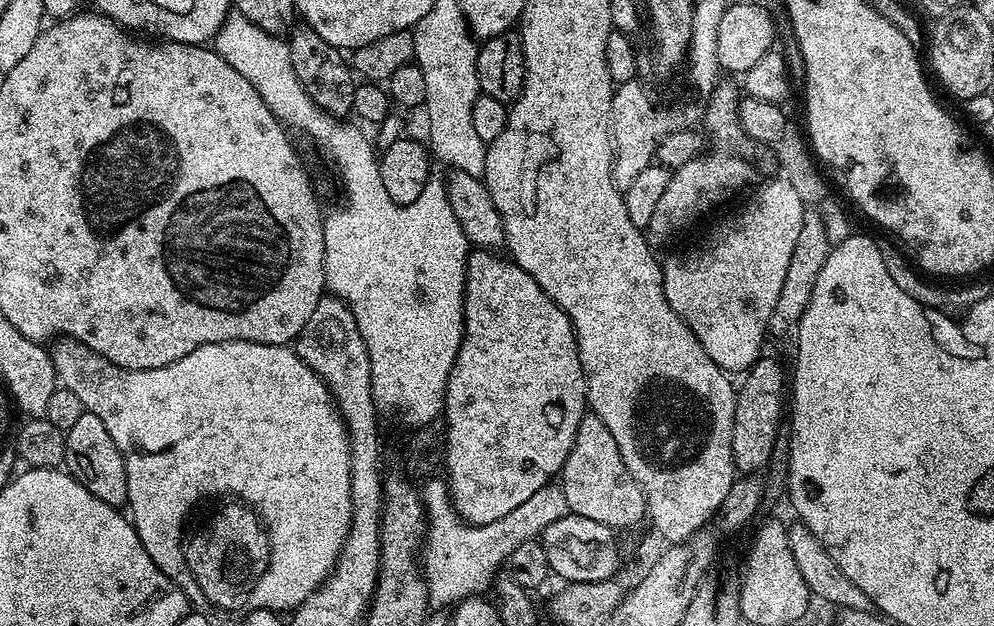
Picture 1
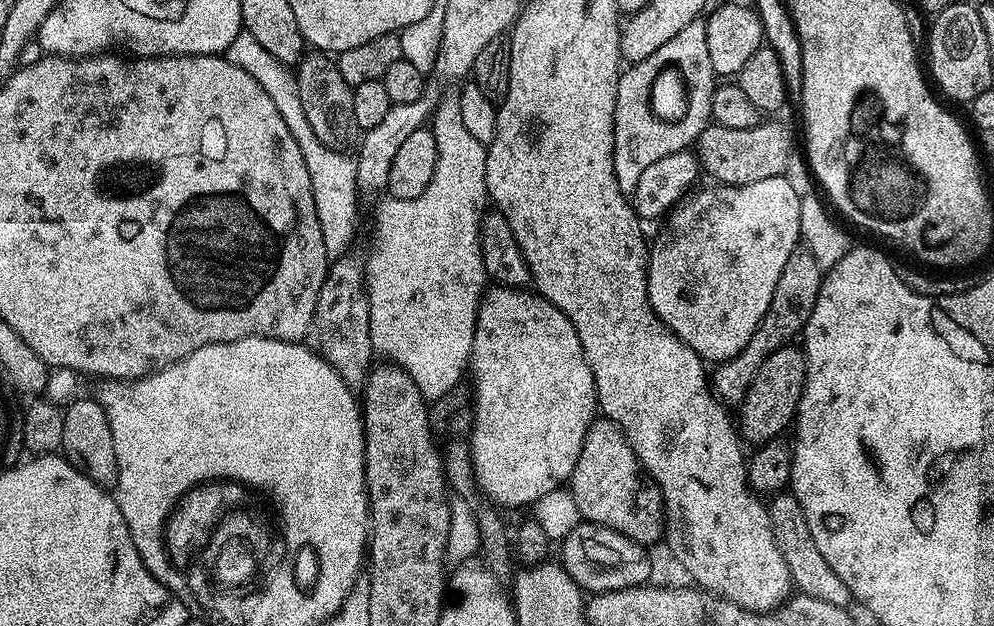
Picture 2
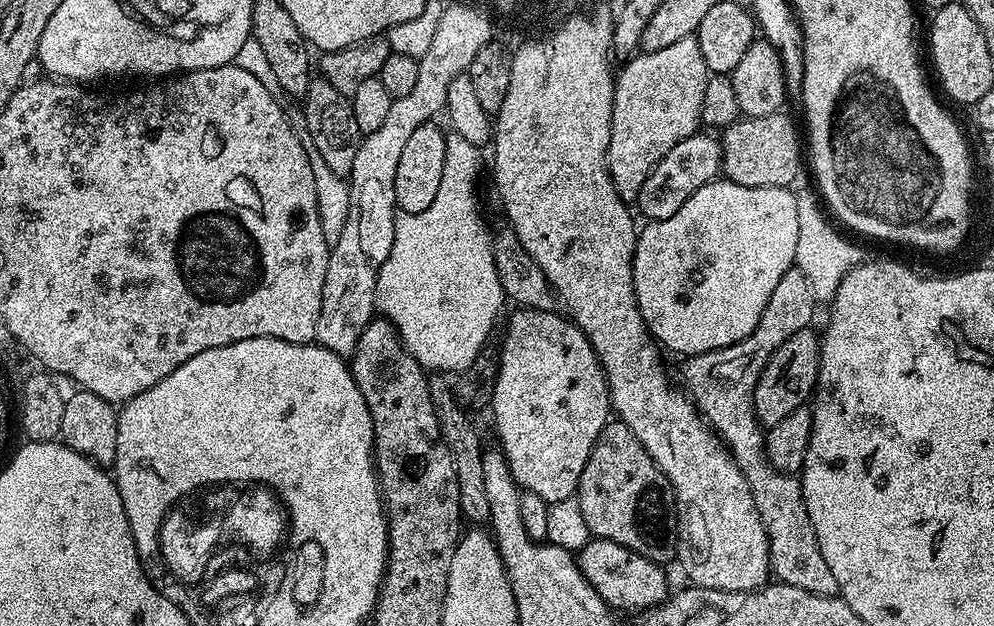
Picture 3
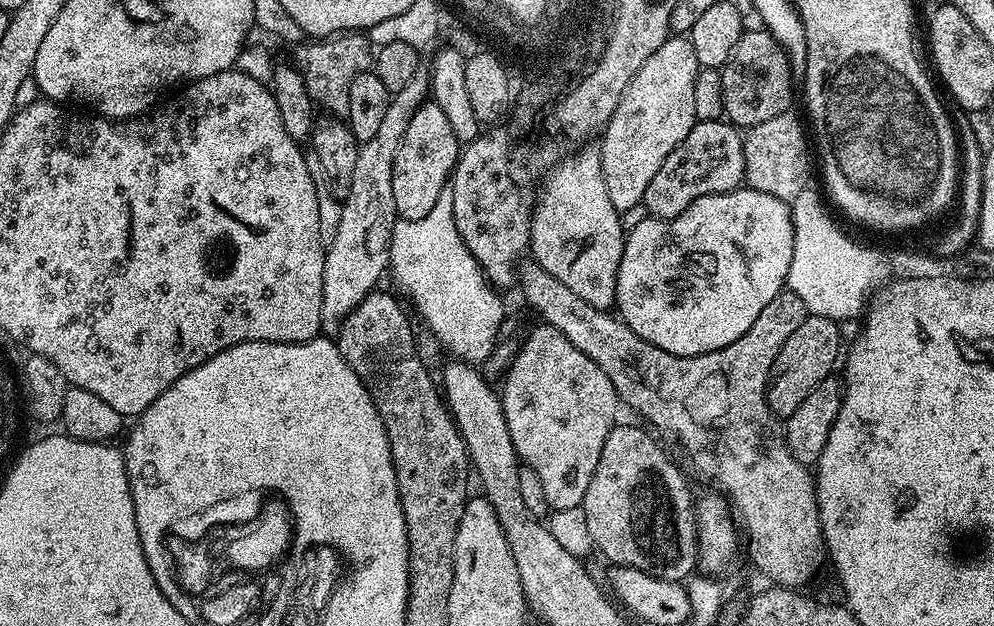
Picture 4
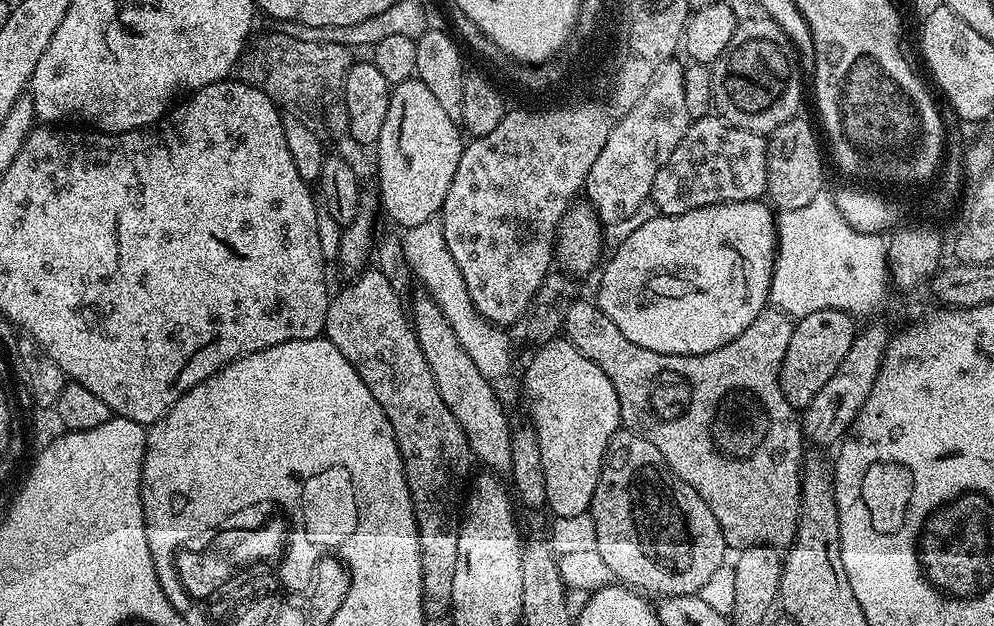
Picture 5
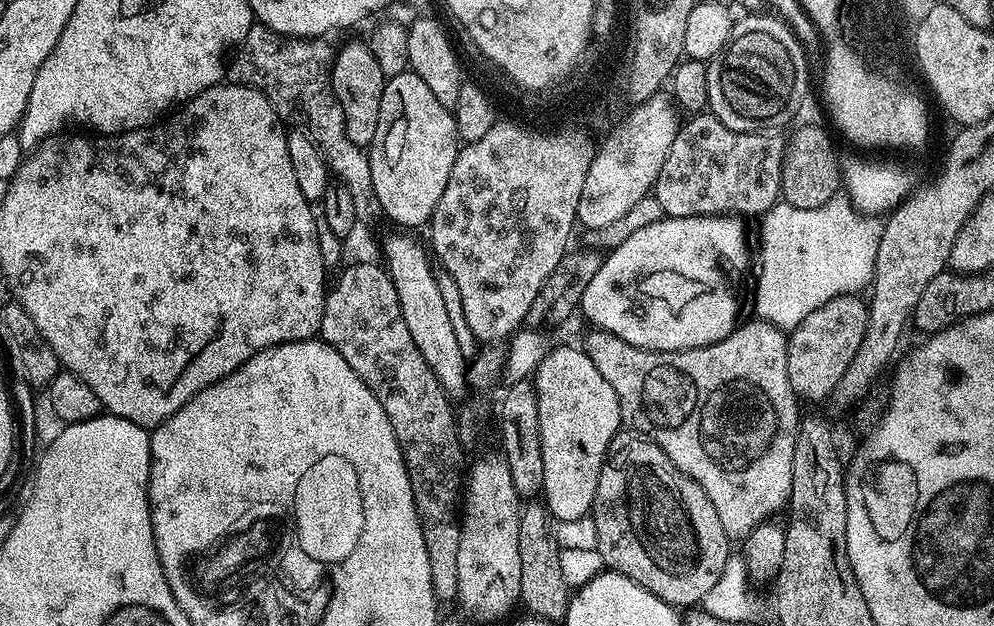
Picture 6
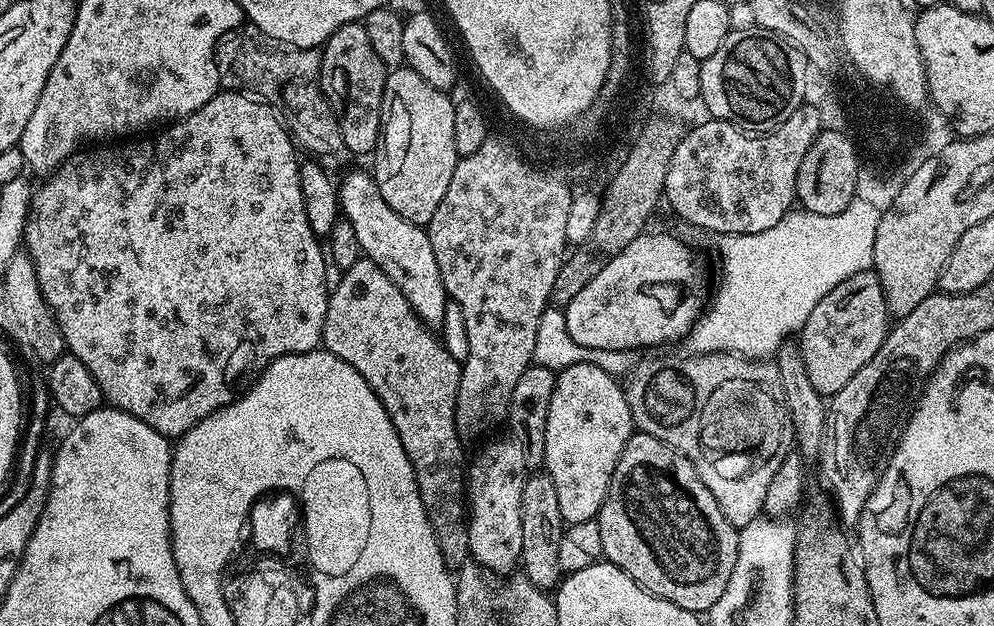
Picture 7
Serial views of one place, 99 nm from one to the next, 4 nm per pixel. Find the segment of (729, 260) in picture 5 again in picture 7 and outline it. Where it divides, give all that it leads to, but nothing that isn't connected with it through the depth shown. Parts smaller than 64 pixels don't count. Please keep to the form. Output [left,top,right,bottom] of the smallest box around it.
[563,232,700,352]

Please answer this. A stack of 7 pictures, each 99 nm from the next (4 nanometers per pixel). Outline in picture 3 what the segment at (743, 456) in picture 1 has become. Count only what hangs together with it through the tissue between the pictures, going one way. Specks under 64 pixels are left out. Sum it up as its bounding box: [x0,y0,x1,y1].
[754,326,820,429]

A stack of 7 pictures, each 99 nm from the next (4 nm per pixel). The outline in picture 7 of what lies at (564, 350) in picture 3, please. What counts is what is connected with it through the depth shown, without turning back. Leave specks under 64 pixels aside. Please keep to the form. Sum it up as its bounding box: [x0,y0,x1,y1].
[543,364,634,525]

